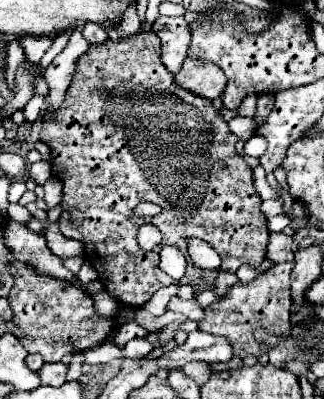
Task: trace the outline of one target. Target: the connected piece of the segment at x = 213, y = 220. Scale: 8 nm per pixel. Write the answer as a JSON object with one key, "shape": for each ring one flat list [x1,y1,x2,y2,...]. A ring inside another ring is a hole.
{"shape":[[137,33,117,43,109,39,103,45,91,45,89,51,77,61,75,77,67,89,59,113,53,119,45,119,41,125,41,141,49,145,53,155,53,175,61,175,63,181,63,215,59,219,61,233,83,243,85,259,99,273,99,281,105,291,121,305,135,309,147,303,157,289,177,285,159,269,159,251,165,245,175,245,185,255,187,271,179,283,193,285,195,295,211,289,219,271,235,273,241,265,257,267,263,261,261,245,267,245,267,219,261,211,261,197,253,187,251,167,235,149,239,137,229,131,227,121,219,111,215,111,211,101,205,101,203,97,175,85,175,75,165,69,159,55,161,41,153,33],[95,85,105,85,105,91,99,93],[221,159,227,163,225,169,219,167],[141,201,159,205,161,213,143,219,133,217,133,209],[71,209,79,209,83,213,83,223,79,227,69,223],[143,223,151,223,163,233,161,243,151,251,143,251,137,243,137,229],[193,237,207,241,219,253,219,269,203,271,191,261,187,241]]}

